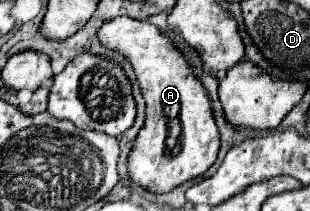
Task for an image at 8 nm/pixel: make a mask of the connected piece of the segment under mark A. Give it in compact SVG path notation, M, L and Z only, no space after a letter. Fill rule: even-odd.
M127 16L101 26L99 40L107 48L115 48L127 56L135 68L135 74L139 76L139 84L147 102L145 126L141 128L129 154L131 180L155 194L163 194L187 180L205 174L217 160L221 140L207 90L191 68L187 56L181 54L171 36L161 32L157 26ZM169 124L181 126L179 136L171 144Z

